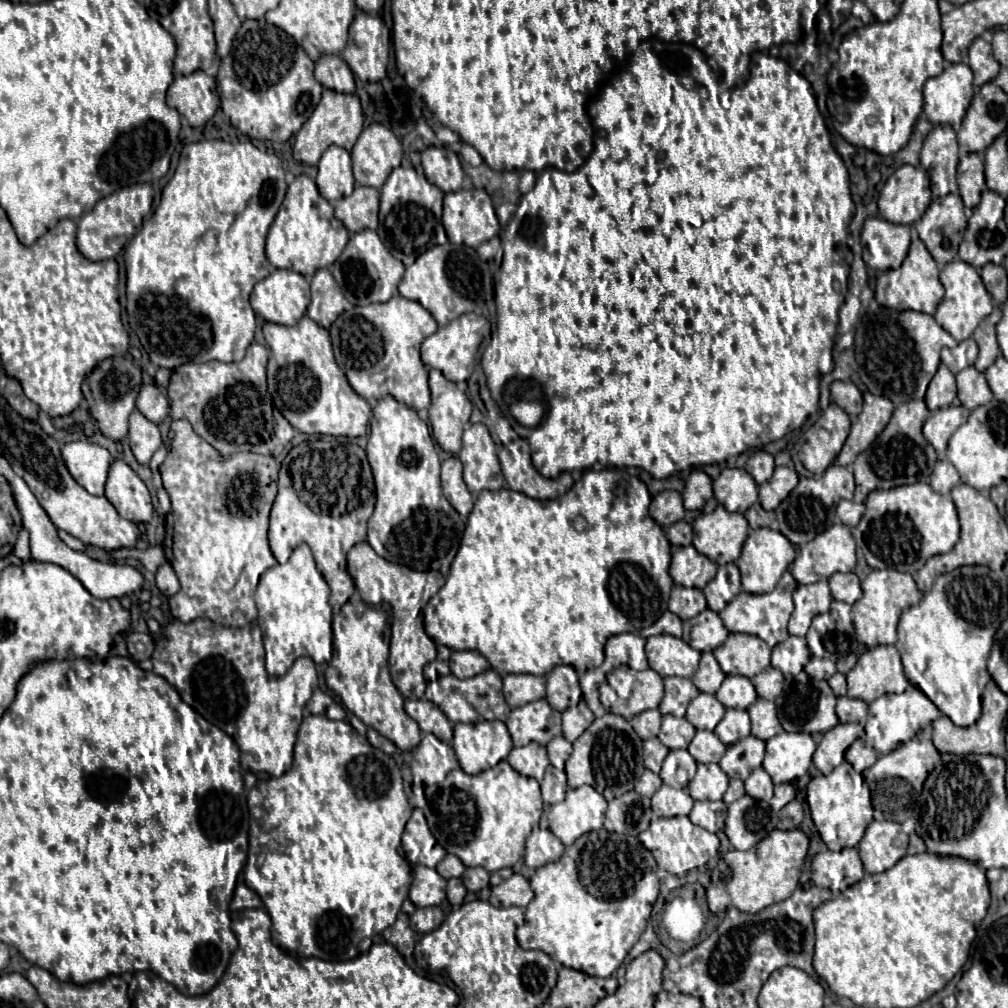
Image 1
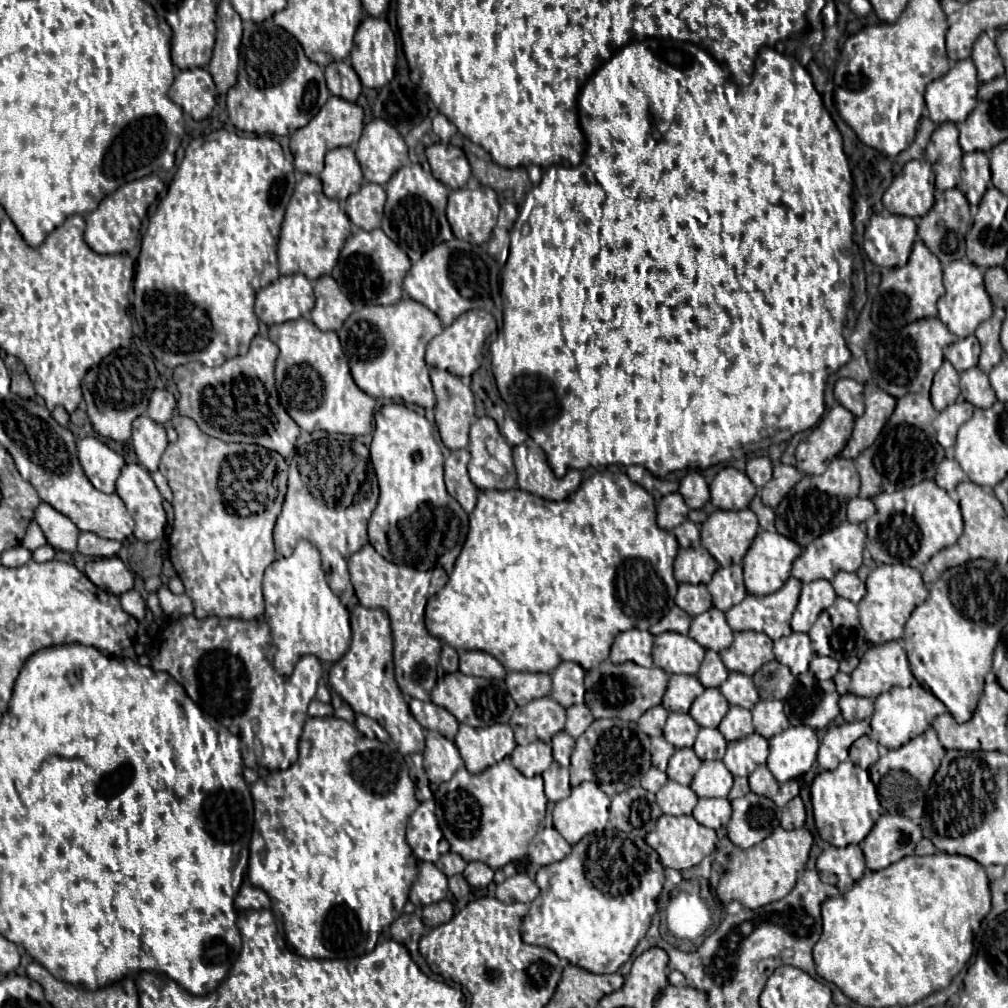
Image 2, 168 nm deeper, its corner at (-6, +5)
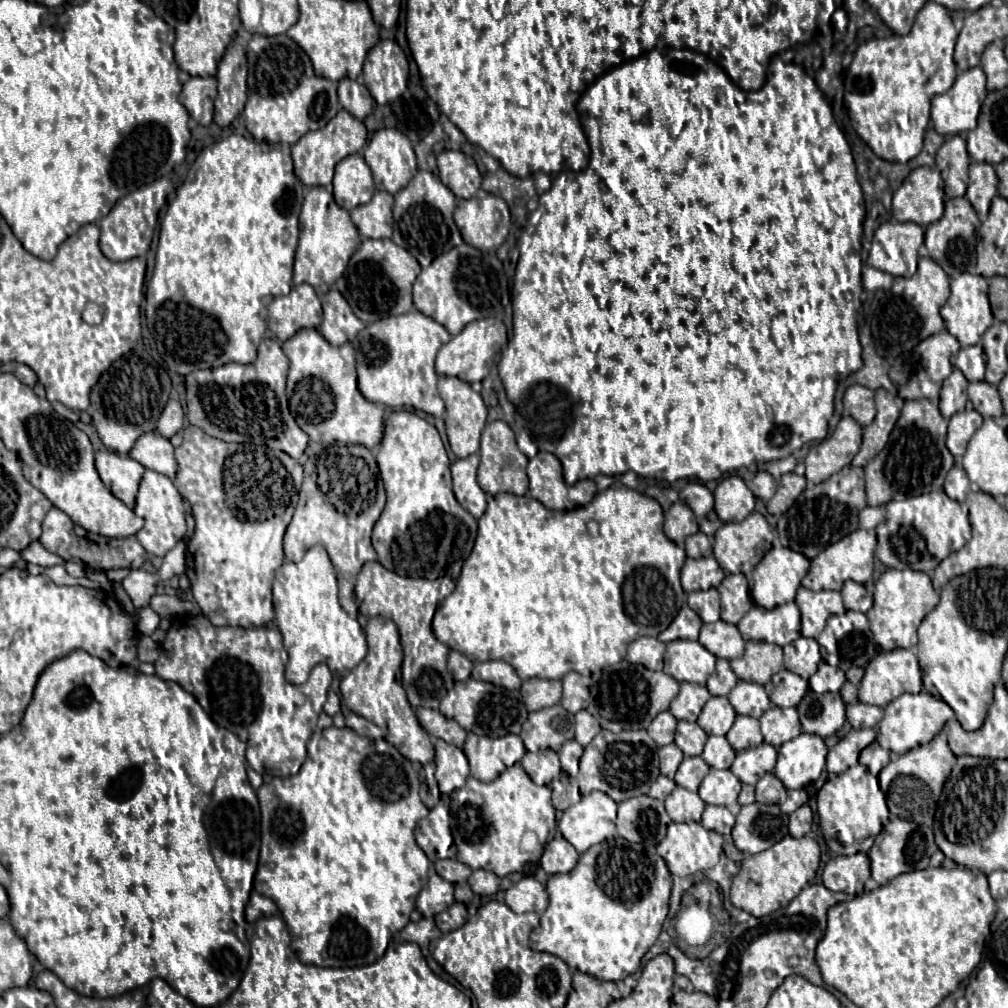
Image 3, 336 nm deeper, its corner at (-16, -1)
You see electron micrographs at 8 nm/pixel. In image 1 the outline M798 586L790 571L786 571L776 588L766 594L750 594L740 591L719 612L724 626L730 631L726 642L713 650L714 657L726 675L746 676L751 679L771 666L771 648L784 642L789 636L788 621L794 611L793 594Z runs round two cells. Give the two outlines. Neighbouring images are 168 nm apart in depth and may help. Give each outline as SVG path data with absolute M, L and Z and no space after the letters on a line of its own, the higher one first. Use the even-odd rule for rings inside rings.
M786 571L778 581L776 588L766 594L750 594L749 592L740 591L726 607L719 612L724 626L730 633L744 633L764 640L771 648L776 644L784 642L789 636L788 621L794 611L793 594L798 586L794 576L790 571Z
M730 633L726 642L713 650L713 654L726 675L751 679L771 666L770 646L750 634Z

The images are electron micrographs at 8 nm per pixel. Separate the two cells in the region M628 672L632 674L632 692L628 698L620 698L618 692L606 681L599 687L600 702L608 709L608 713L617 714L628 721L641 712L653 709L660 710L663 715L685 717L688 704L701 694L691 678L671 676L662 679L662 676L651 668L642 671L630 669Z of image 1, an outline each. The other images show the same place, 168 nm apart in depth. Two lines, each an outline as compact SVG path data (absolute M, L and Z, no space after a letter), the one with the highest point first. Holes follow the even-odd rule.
M651 668L642 671L630 669L628 672L632 674L632 692L628 698L620 698L618 692L604 681L599 687L599 699L608 713L629 721L641 712L658 709L664 697L664 682L662 676Z
M671 676L663 678L664 697L657 710L663 715L685 717L688 704L700 693L691 678Z

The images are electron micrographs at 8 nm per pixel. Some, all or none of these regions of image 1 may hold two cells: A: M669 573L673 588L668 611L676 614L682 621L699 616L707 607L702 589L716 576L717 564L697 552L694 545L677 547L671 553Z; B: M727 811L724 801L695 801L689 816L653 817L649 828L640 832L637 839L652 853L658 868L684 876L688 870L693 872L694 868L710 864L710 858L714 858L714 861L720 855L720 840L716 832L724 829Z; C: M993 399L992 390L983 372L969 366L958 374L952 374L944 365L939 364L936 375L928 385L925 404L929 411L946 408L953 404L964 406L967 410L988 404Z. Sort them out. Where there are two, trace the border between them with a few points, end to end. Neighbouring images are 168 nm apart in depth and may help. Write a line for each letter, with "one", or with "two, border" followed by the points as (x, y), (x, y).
A: two, border (673, 585), (679, 584), (699, 587), (701, 589)
B: two, border (689, 816), (693, 823), (715, 833)
C: two, border (955, 374), (954, 381), (956, 384), (957, 401)

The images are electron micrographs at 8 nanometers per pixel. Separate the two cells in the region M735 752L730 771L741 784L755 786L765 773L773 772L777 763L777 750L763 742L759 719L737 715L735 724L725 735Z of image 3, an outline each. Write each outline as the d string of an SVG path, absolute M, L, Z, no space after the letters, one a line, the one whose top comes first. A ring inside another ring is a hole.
M737 715L735 724L732 725L725 737L734 752L757 747L763 742L759 719L746 715Z
M766 742L735 752L730 771L738 777L741 784L755 786L765 773L773 772L777 763L777 750Z

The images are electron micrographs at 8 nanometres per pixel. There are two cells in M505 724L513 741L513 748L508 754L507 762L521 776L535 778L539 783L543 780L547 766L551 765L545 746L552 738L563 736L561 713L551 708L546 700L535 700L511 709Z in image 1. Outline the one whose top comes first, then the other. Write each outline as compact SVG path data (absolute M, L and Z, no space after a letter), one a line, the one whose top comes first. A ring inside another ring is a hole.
M535 700L511 709L505 724L513 747L530 743L546 746L552 738L563 736L561 713L551 708L546 700Z
M530 743L522 747L513 747L507 762L521 776L535 778L538 783L543 780L547 766L551 765L545 746Z

